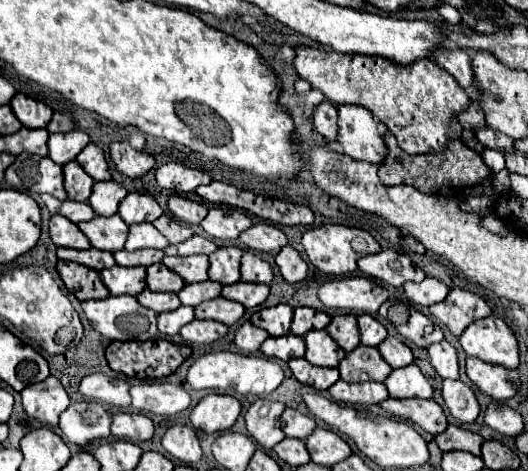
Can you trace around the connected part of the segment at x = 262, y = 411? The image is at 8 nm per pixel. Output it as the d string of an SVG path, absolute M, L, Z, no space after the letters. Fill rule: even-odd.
M258 399L250 405L246 411L246 427L248 433L264 447L272 449L276 443L280 443L286 435L282 433L278 419L286 407L278 401L268 401L268 399Z

